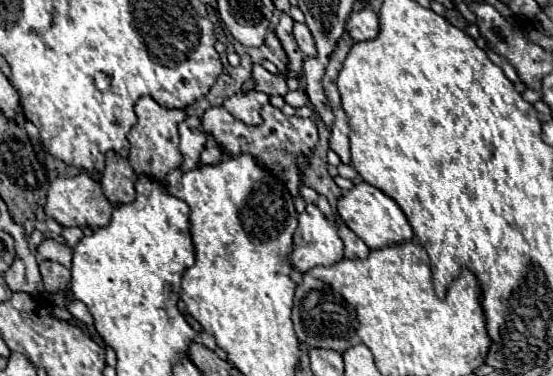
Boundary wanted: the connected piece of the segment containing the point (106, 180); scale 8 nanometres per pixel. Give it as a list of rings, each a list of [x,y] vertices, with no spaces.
[[[115,151],[107,153],[107,167],[101,177],[101,187],[105,197],[113,203],[131,203],[135,199],[135,181],[139,175],[133,171],[127,159],[117,155]]]

